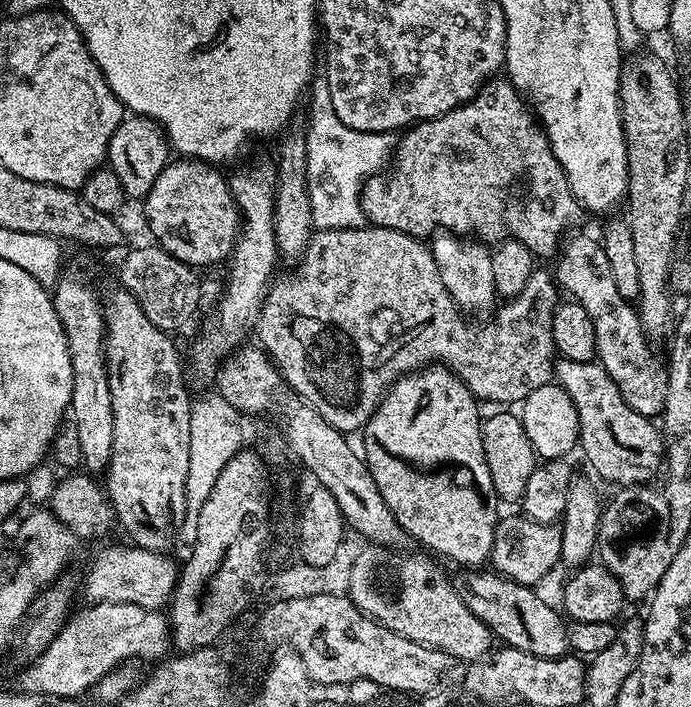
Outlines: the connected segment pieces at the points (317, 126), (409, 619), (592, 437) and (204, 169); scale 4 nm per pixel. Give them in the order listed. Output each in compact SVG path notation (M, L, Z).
M317 67L316 71L312 73L312 82L310 85L310 100L312 102L308 108L310 110L309 116L306 116L306 131L308 137L306 138L306 182L308 183L308 190L313 194L319 192L352 192L358 194L364 189L364 182L369 180L370 177L383 173L389 167L390 161L394 155L394 136L390 132L367 132L366 130L350 130L350 126L346 126L346 122L341 122L338 114L334 114L334 102L330 102L330 86L328 85L328 69L327 67Z
M380 542L363 546L352 560L346 592L365 614L394 630L394 634L442 650L457 661L483 660L493 651L492 631L470 614L466 602L456 592L455 583L428 564L427 555L411 556L408 550L397 550Z
M557 359L554 380L570 394L574 408L578 410L579 451L584 451L589 466L602 479L615 486L631 486L648 484L661 475L666 464L661 429L657 425L655 428L649 417L638 414L638 410L626 404L626 398L622 398L618 386L614 386L614 378L606 374L600 363Z
M180 158L177 161L177 164L176 161L169 163L162 174L158 174L142 203L151 239L184 264L203 270L207 264L227 261L231 257L240 234L240 210L228 188L226 176L220 173L223 171L203 160Z

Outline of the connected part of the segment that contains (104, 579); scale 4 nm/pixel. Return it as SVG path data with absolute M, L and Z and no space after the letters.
M135 546L128 548L112 548L105 556L100 556L88 568L88 577L82 584L82 592L89 596L92 602L126 602L137 604L143 608L163 609L171 601L172 592L176 589L176 577L178 575L178 564L171 559L171 555L163 552L147 552Z

